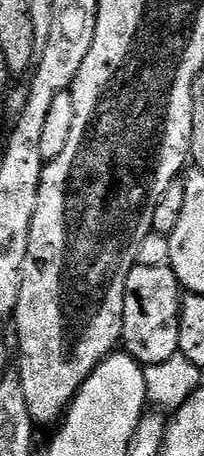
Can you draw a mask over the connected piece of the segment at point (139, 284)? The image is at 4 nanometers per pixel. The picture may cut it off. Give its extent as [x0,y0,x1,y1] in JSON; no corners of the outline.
[122,264,182,366]

